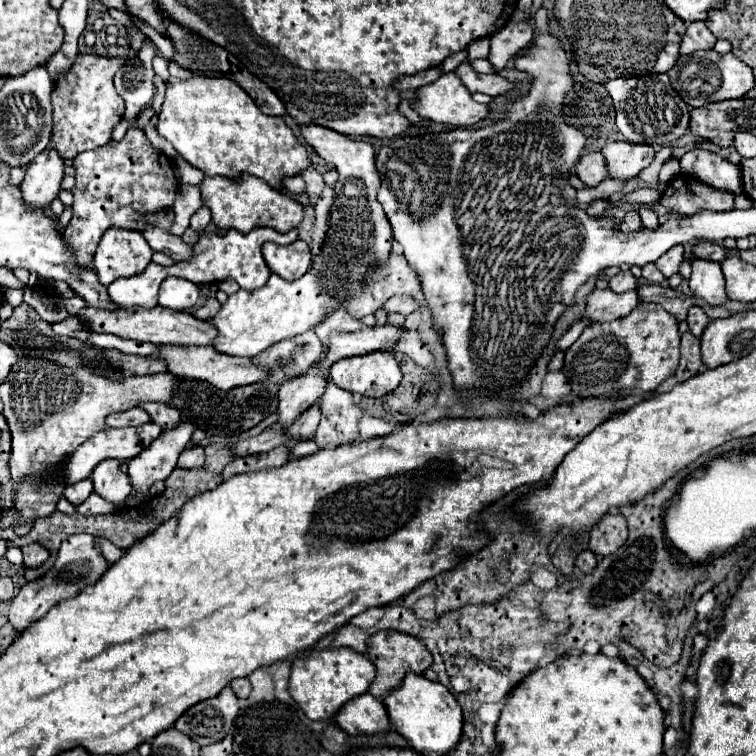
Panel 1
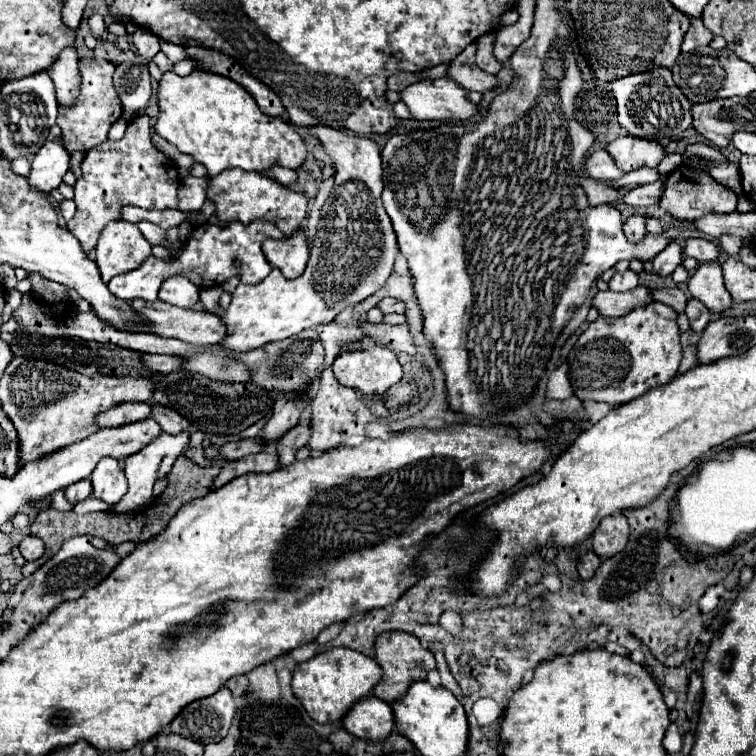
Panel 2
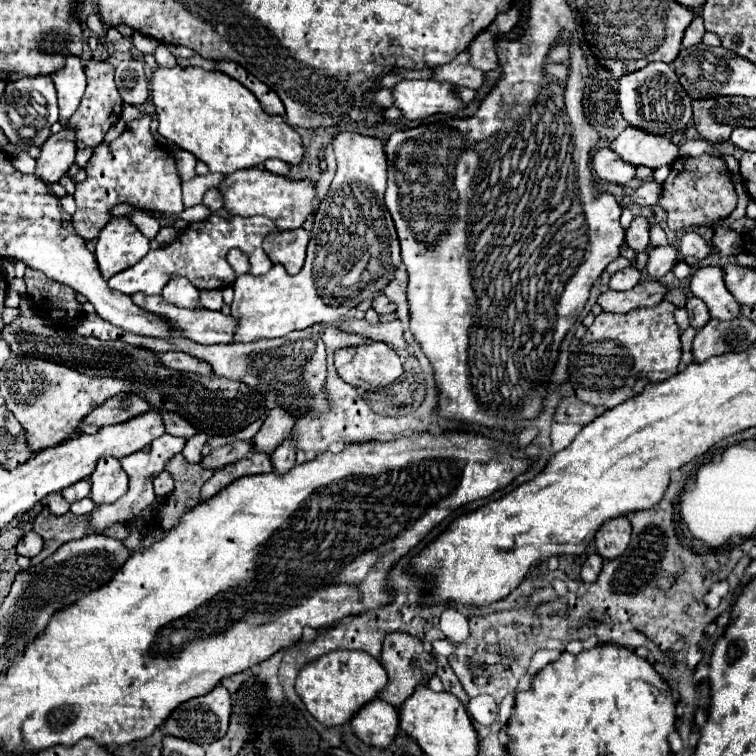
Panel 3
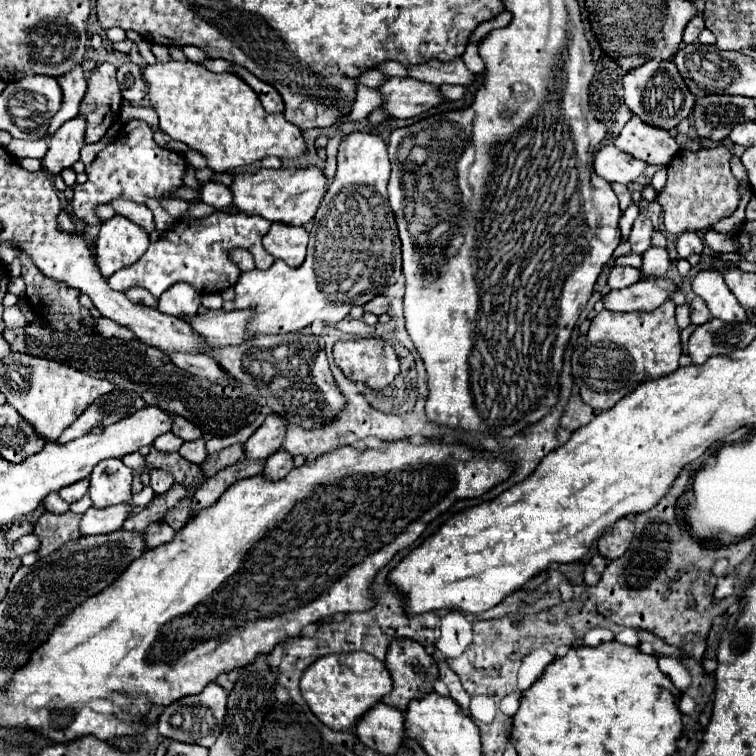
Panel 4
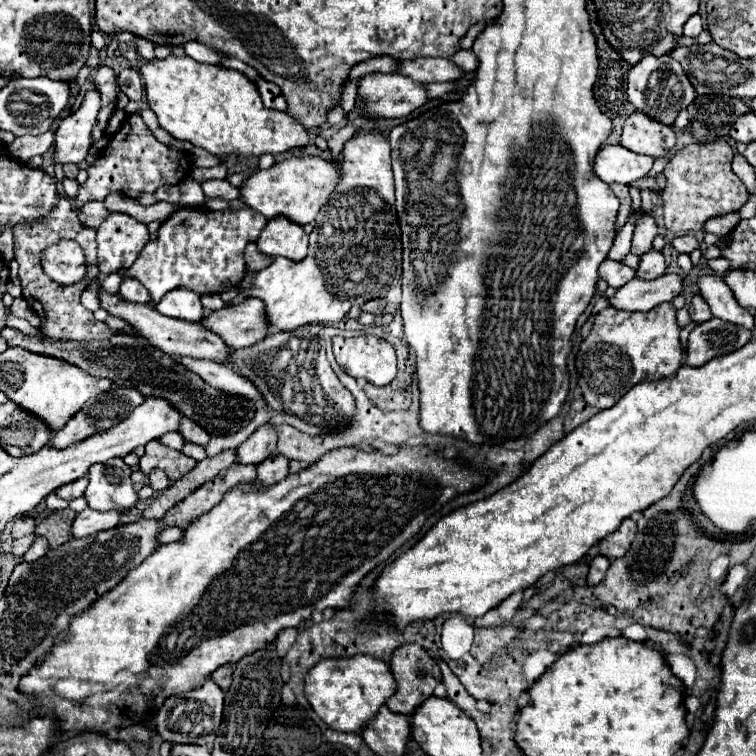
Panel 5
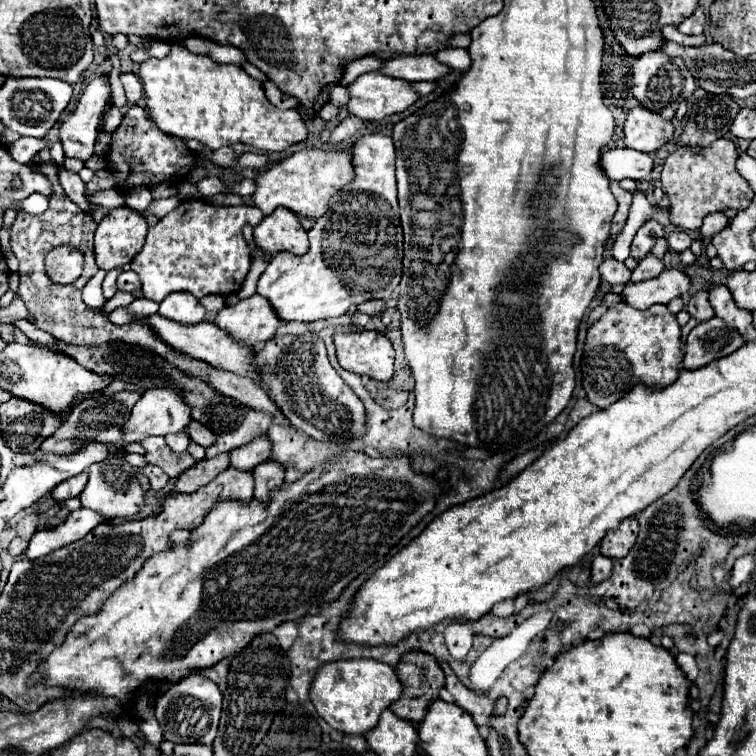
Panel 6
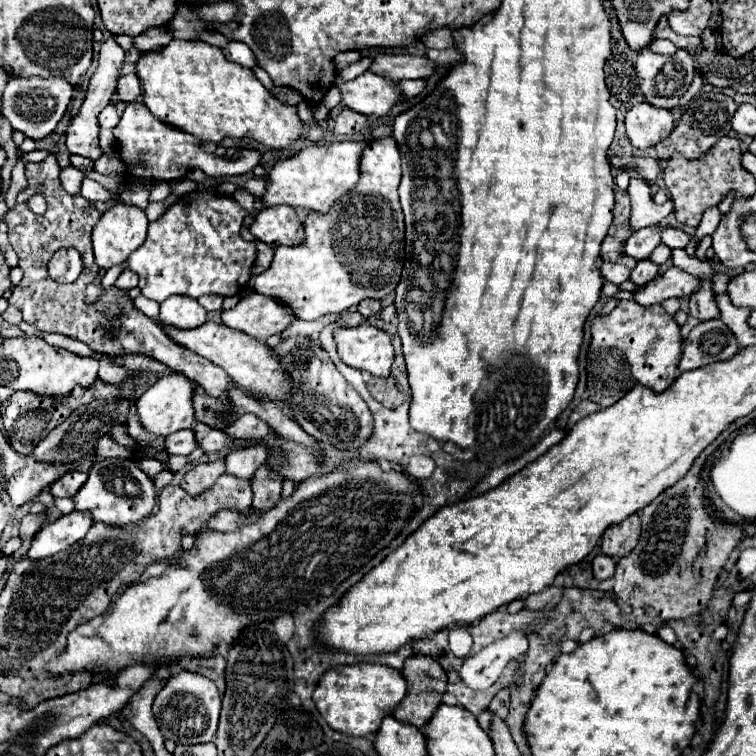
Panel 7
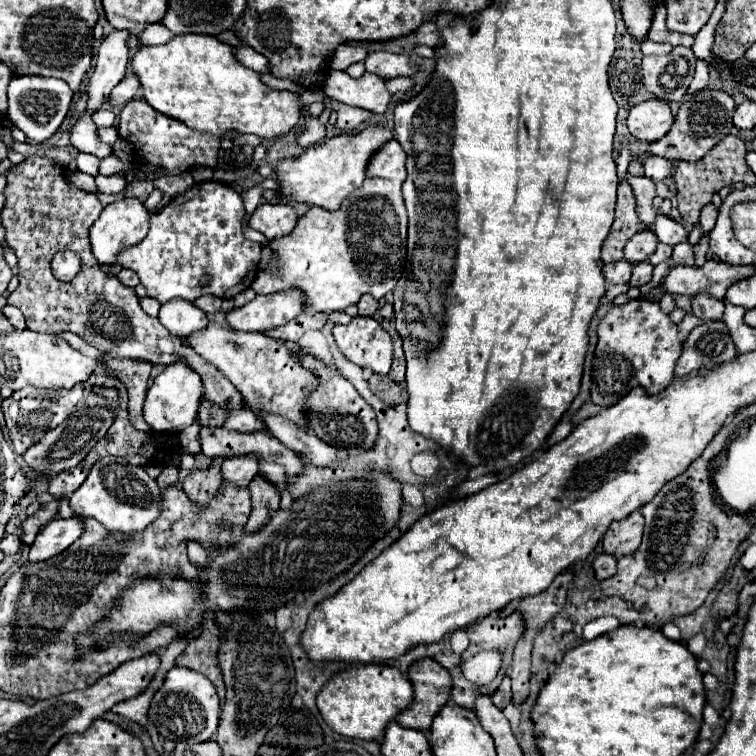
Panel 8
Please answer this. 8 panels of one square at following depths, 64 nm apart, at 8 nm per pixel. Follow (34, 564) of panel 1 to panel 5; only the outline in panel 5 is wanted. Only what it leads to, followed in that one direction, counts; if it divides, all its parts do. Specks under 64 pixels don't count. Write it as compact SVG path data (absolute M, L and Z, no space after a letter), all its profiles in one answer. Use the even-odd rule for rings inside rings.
M34 534L14 540L14 544L12 544L12 554L14 554L14 556L24 556L24 554L28 552L28 548L32 546L32 542L34 542L34 540L36 540L36 536L34 536Z

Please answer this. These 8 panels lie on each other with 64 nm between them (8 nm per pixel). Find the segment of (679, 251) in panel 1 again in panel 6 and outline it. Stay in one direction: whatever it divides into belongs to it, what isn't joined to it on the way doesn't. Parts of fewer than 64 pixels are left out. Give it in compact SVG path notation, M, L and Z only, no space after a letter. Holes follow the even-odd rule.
M644 256L640 260L640 264L636 266L636 270L632 272L632 282L642 282L642 280L650 280L656 278L660 272L664 272L664 262L656 256Z

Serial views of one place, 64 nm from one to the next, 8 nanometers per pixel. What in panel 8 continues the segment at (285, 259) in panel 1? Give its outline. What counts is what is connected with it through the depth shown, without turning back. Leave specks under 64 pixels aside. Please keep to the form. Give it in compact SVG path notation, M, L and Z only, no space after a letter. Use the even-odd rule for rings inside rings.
M262 204L250 216L248 226L262 232L268 240L288 236L296 226L298 214L288 204Z

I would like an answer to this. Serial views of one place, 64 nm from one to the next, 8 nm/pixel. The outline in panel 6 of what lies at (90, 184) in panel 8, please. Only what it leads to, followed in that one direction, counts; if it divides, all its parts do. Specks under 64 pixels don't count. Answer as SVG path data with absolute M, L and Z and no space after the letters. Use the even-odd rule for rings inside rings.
M108 190L108 192L100 192L100 196L90 196L92 202L108 208L108 210L114 210L114 208L122 208L126 206L126 200L122 196L122 192L118 190Z

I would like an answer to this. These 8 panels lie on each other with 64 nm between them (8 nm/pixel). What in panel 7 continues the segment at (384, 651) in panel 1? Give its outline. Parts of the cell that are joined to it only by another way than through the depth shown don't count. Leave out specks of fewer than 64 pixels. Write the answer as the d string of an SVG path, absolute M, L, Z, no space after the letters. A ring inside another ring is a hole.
M410 656L404 662L402 676L408 692L392 710L392 716L404 724L424 728L446 692L446 672L432 656Z

